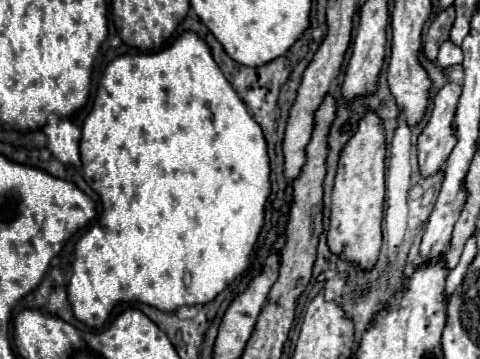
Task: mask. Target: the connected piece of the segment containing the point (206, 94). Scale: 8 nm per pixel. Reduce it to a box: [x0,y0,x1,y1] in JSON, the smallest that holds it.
[68,31,272,329]

